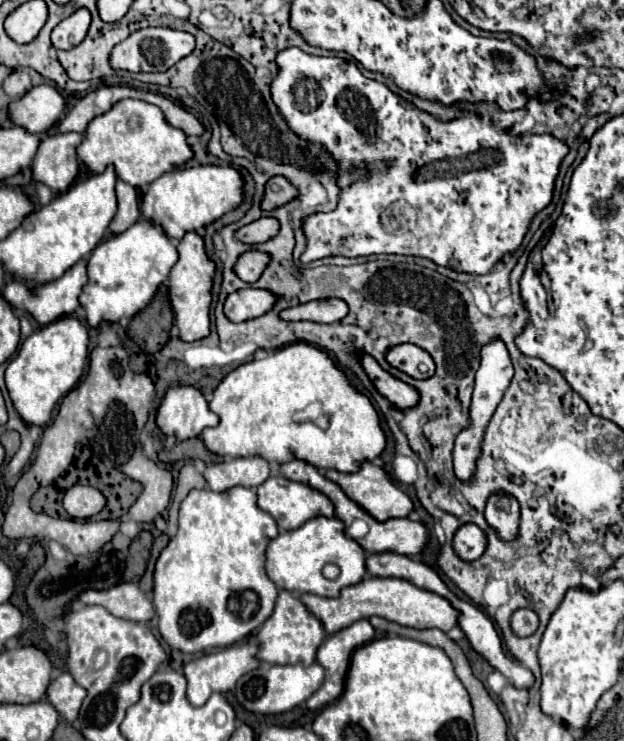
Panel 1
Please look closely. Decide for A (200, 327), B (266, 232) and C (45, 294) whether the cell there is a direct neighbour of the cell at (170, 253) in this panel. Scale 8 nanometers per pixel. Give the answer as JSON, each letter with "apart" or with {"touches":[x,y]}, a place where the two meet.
{"A":{"touches":[175,262]},"B":"apart","C":{"touches":[86,283]}}

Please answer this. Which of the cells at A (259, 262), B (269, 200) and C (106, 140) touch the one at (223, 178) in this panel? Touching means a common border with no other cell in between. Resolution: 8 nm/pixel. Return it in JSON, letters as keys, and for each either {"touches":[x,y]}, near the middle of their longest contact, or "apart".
{"A":"apart","B":"apart","C":{"touches":[161,175]}}

